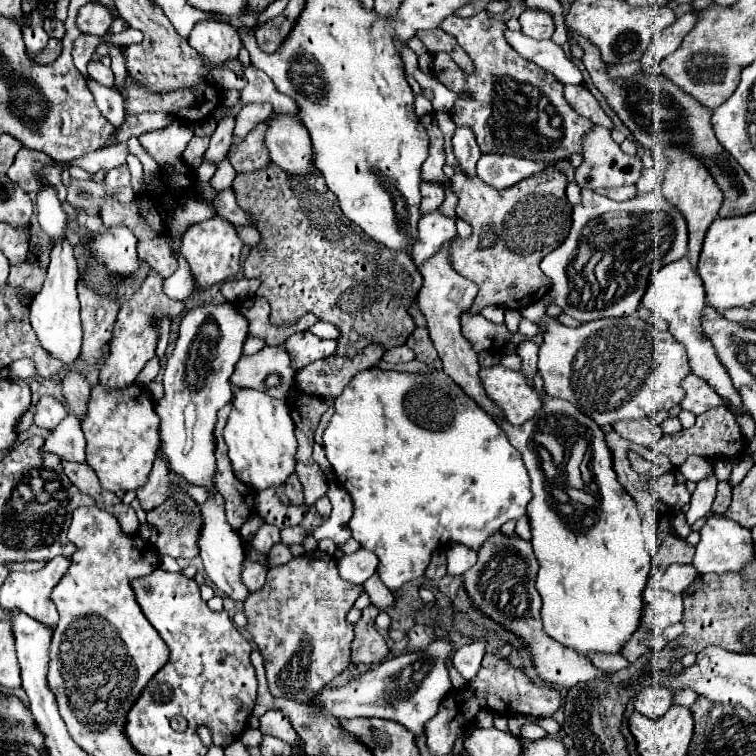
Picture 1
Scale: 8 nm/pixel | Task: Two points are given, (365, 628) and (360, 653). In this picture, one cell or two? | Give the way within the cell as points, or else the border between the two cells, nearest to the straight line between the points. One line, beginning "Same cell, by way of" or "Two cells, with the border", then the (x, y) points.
Same cell, by way of (367, 641)

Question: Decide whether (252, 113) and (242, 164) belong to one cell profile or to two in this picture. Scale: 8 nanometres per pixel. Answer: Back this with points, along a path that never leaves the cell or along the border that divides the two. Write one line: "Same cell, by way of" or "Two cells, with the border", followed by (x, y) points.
Two cells, with the border (242, 139), (245, 139), (245, 136), (253, 128), (256, 128), (259, 122), (270, 119)

